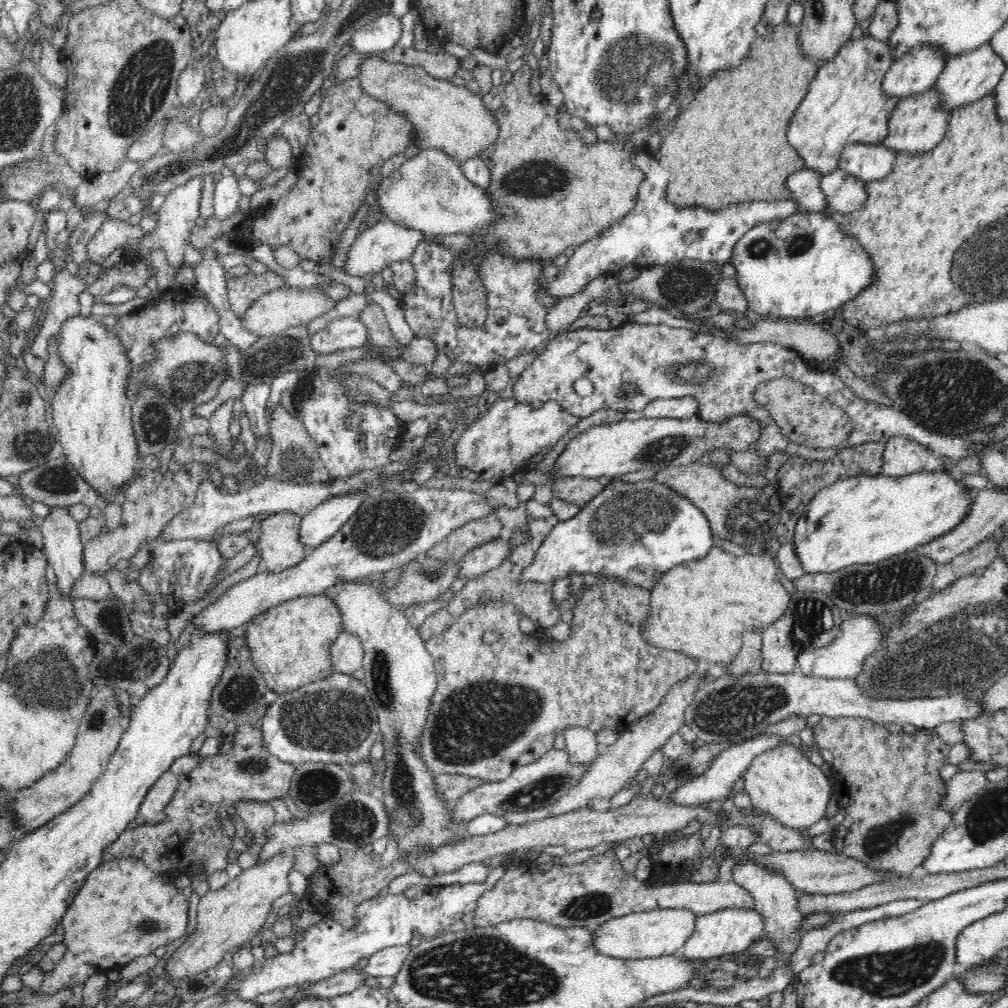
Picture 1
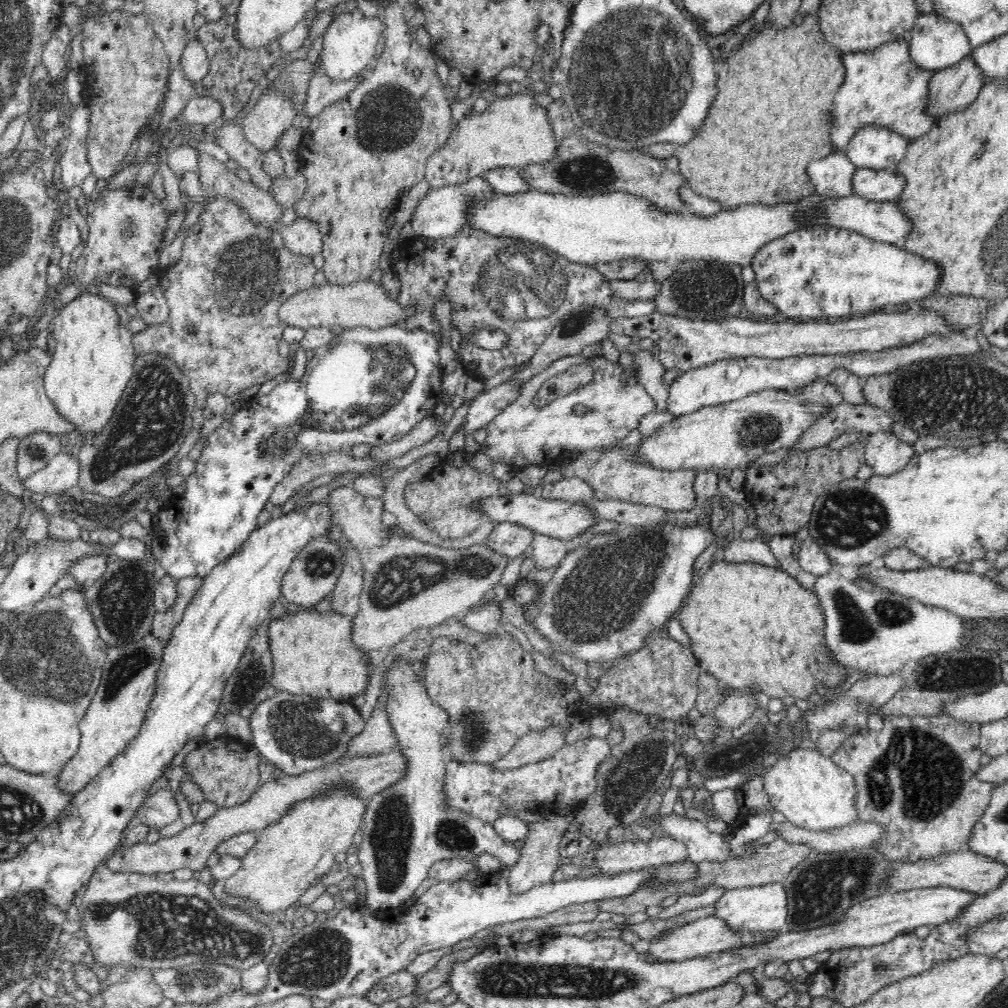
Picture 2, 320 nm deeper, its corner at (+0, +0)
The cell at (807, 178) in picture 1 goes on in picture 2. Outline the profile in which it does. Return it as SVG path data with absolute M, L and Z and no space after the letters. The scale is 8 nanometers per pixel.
M836 151L830 155L814 160L810 162L808 166L808 176L810 176L810 181L814 188L814 193L820 194L824 198L845 198L851 195L855 195L852 185L852 177L854 175L856 168L848 159L845 151Z

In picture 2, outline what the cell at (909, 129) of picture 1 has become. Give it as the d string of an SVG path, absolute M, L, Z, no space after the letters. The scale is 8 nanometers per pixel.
M969 54L954 66L933 73L926 113L938 120L942 115L965 109L978 98L985 83L982 69Z

